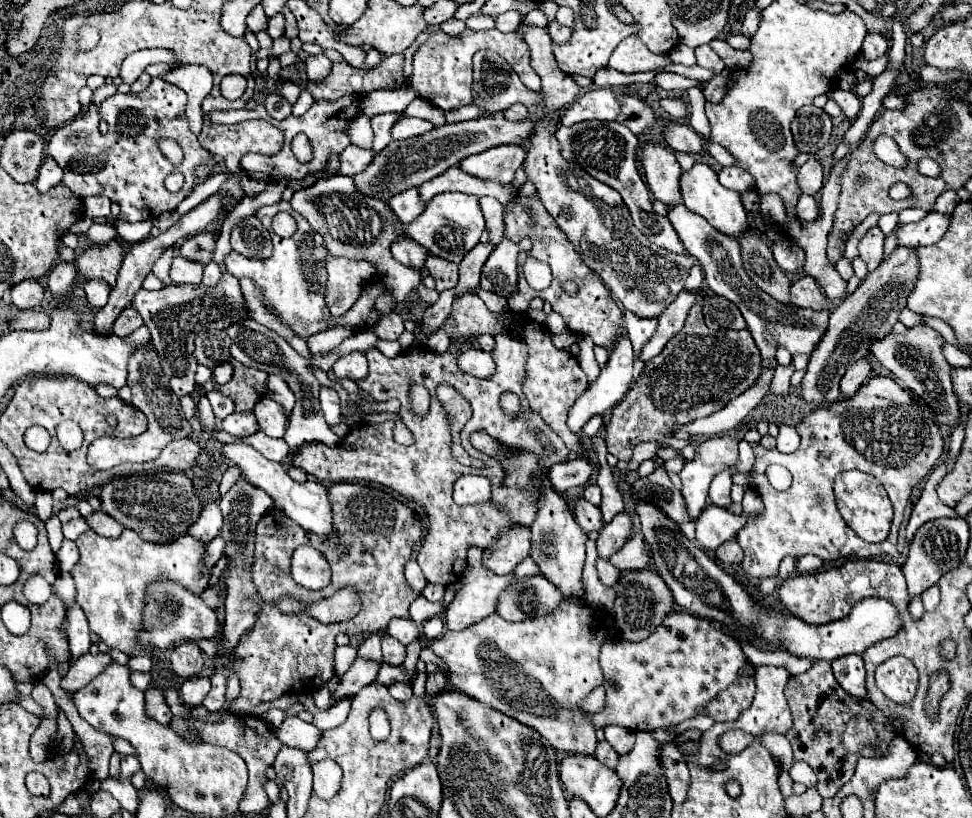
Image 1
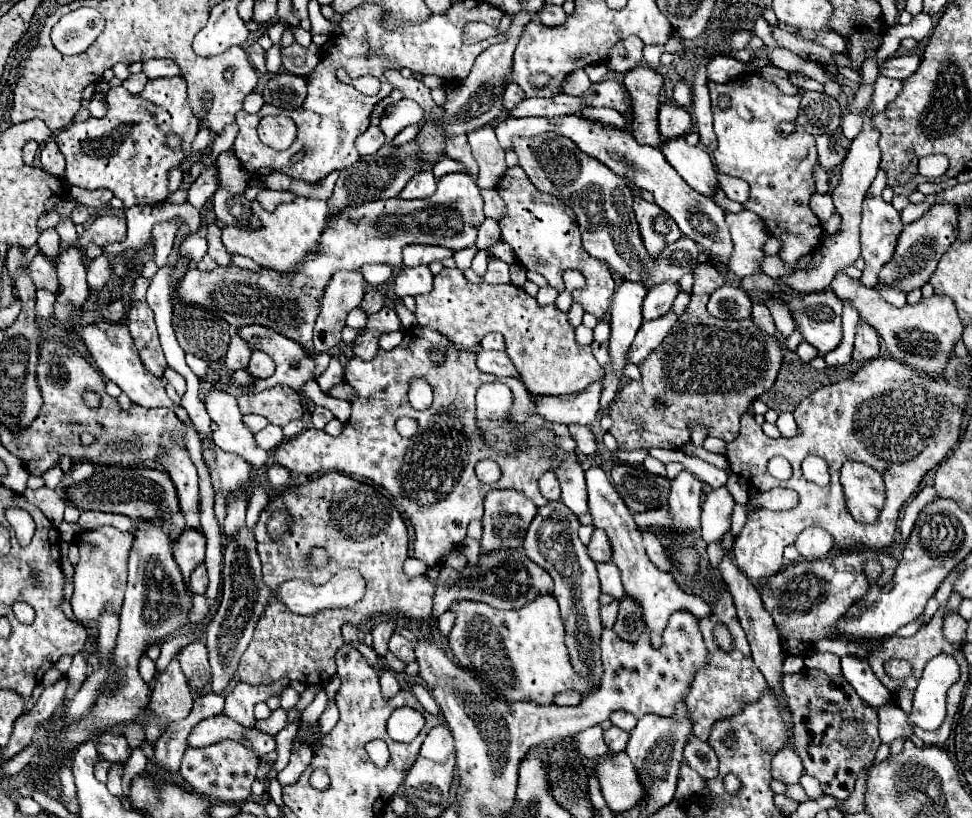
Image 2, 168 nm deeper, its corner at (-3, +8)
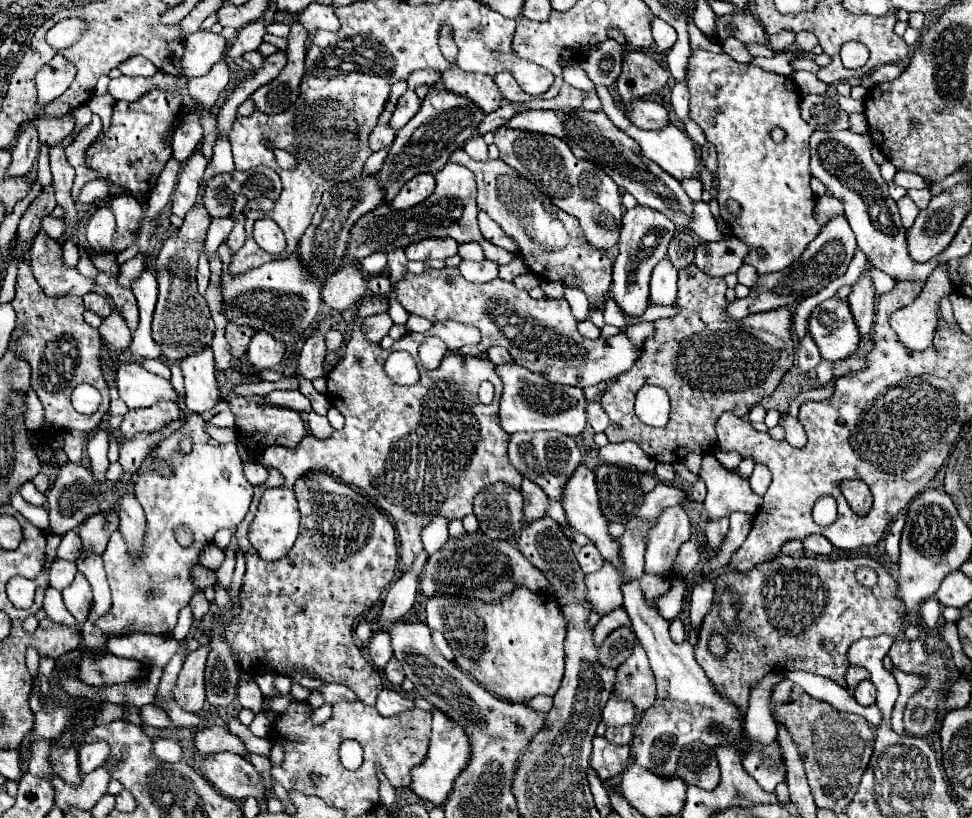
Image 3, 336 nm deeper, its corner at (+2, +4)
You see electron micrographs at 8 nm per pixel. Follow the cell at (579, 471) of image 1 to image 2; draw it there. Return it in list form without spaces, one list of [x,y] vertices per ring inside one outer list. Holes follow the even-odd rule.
[[[547,471],[541,475],[539,479],[539,489],[541,493],[547,497],[547,501],[557,501],[561,497],[561,489],[559,489],[559,481],[557,475],[553,471]]]

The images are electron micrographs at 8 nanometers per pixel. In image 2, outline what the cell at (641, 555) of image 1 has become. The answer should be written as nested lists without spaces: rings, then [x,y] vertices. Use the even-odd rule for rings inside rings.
[[[643,531],[643,547],[647,551],[647,557],[651,559],[651,563],[657,567],[657,569],[663,569],[663,571],[669,571],[673,567],[673,561],[669,557],[669,553],[665,551],[665,547],[661,545],[661,541],[657,539],[655,533],[651,531]]]

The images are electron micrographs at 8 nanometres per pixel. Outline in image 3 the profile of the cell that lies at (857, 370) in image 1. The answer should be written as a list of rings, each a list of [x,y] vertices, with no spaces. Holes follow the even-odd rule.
[[[864,271],[860,275],[860,279],[854,283],[848,301],[850,301],[850,307],[852,307],[852,315],[856,319],[856,325],[860,329],[860,335],[868,337],[870,331],[872,331],[874,301],[876,301],[874,283],[872,283],[872,277],[870,277],[868,271]]]

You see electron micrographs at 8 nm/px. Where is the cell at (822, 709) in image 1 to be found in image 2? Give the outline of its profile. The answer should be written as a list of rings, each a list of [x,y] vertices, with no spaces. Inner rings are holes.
[[[819,669],[783,675],[783,689],[791,715],[795,713],[791,739],[805,771],[819,779],[825,795],[835,799],[849,797],[861,769],[871,763],[873,753],[881,745],[877,735],[877,709],[861,701],[843,675],[827,675]]]

